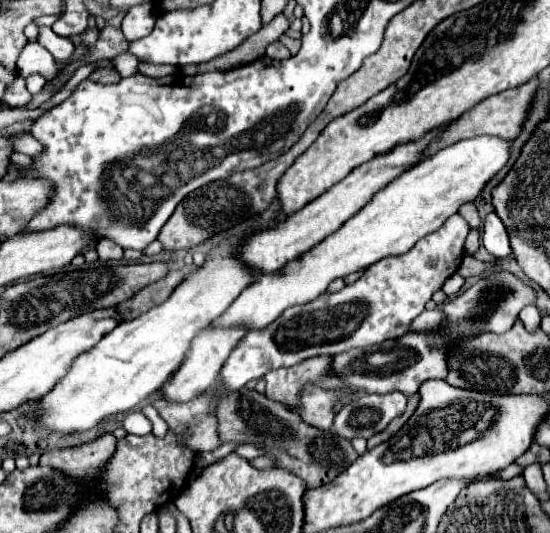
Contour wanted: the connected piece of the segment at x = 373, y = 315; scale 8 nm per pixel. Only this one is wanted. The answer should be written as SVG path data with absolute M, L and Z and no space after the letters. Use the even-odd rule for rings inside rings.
M454 214L440 230L418 240L406 254L372 264L354 284L332 294L324 292L308 304L286 308L276 322L260 330L250 330L226 360L226 366L220 372L220 384L236 390L250 380L266 376L274 368L294 366L312 356L340 354L352 348L368 348L382 344L384 340L400 338L408 332L410 322L424 310L424 304L432 294L458 270L468 232L470 226L466 220Z

